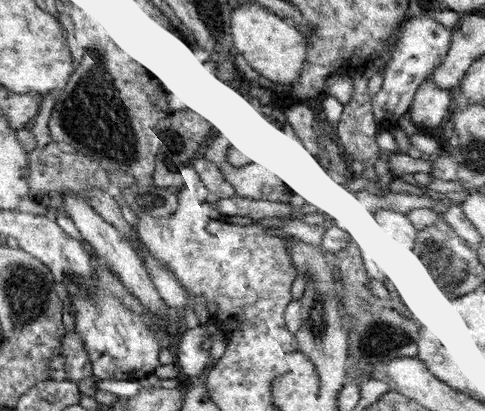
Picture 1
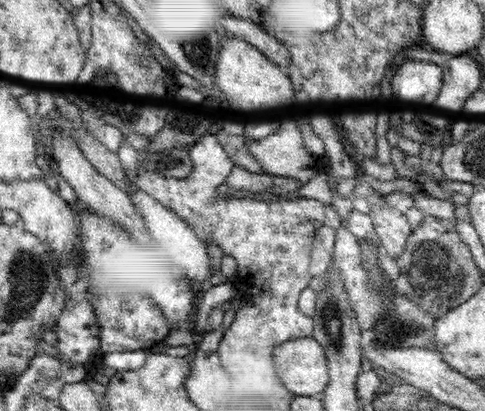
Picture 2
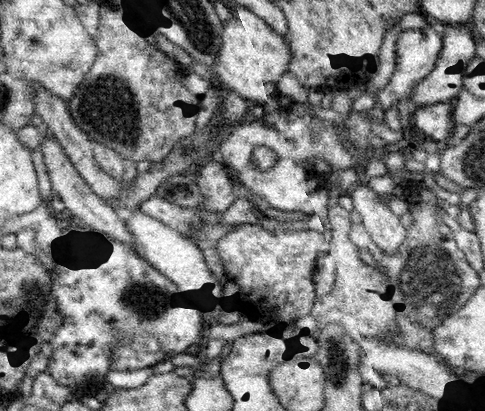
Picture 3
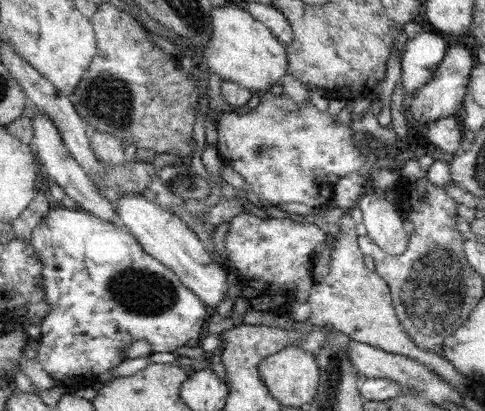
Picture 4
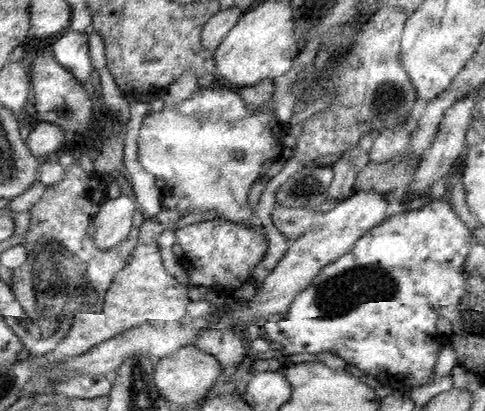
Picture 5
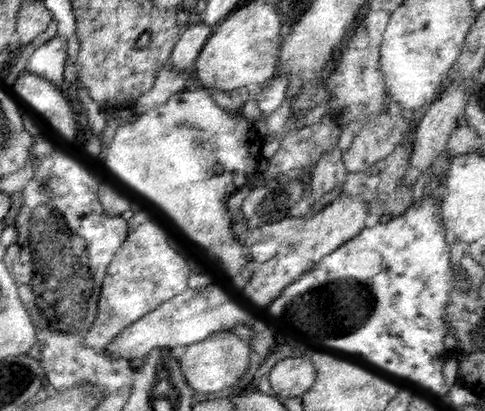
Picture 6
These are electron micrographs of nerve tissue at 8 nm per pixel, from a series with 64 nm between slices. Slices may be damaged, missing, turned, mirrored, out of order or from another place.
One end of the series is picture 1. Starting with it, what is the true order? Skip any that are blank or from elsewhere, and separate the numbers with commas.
1, 2, 3, 4, 5, 6

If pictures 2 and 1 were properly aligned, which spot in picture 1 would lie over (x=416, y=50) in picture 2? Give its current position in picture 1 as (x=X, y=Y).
(x=424, y=10)

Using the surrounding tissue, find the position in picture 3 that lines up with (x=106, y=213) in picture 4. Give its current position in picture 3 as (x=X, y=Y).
(x=110, y=222)

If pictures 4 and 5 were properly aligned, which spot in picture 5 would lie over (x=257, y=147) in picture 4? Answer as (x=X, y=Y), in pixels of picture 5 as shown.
(x=240, y=148)

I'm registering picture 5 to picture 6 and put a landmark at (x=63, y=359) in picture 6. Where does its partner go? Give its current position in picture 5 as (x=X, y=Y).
(x=43, y=367)

